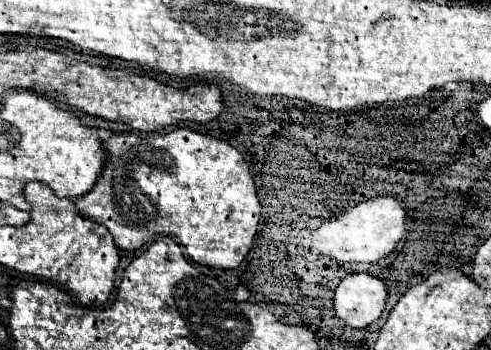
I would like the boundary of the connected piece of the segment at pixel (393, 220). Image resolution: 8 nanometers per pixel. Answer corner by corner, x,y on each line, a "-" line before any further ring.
374,199
374,201
362,201
354,207
348,207
338,217
322,223
318,231
314,231
314,239
324,243
324,251
330,257
336,257
336,263
340,267
340,261
358,261
358,263
378,263
382,257
390,255
398,241
402,239
406,225
406,211
398,207
396,199

